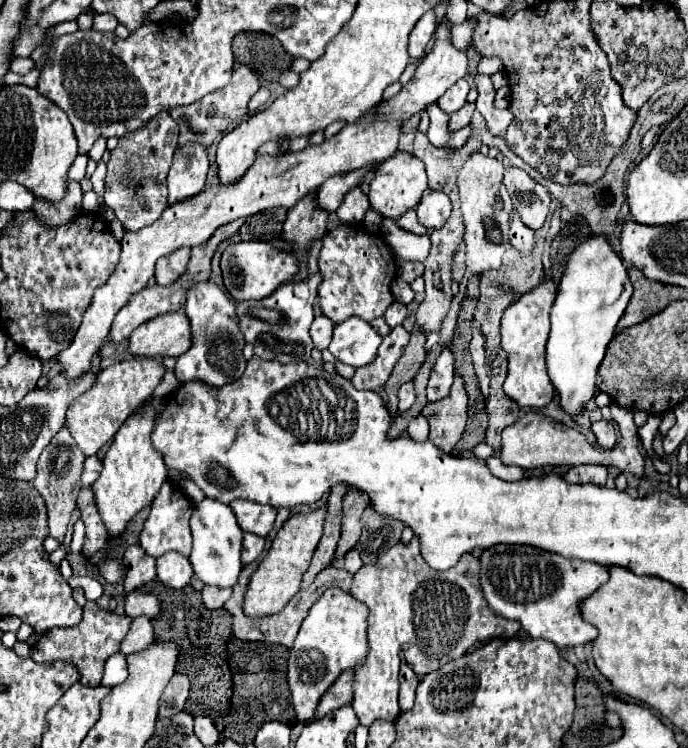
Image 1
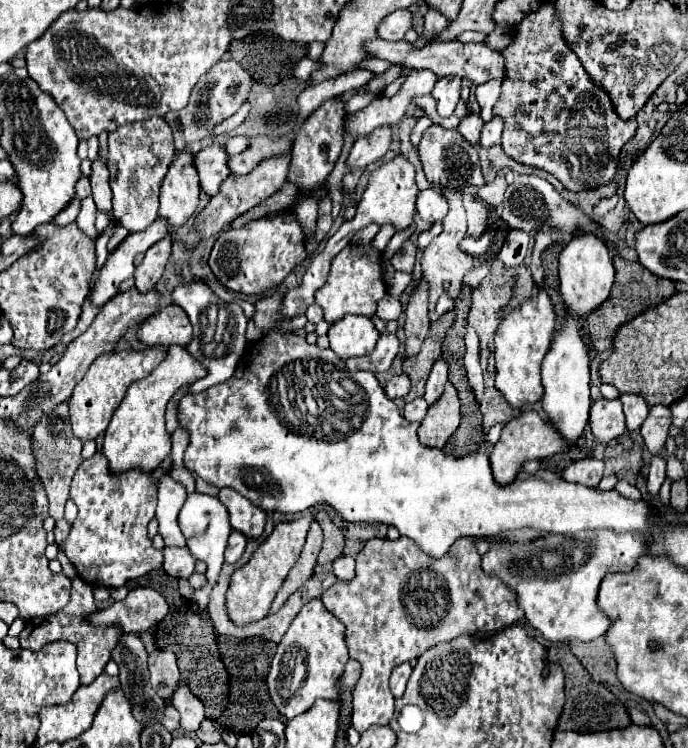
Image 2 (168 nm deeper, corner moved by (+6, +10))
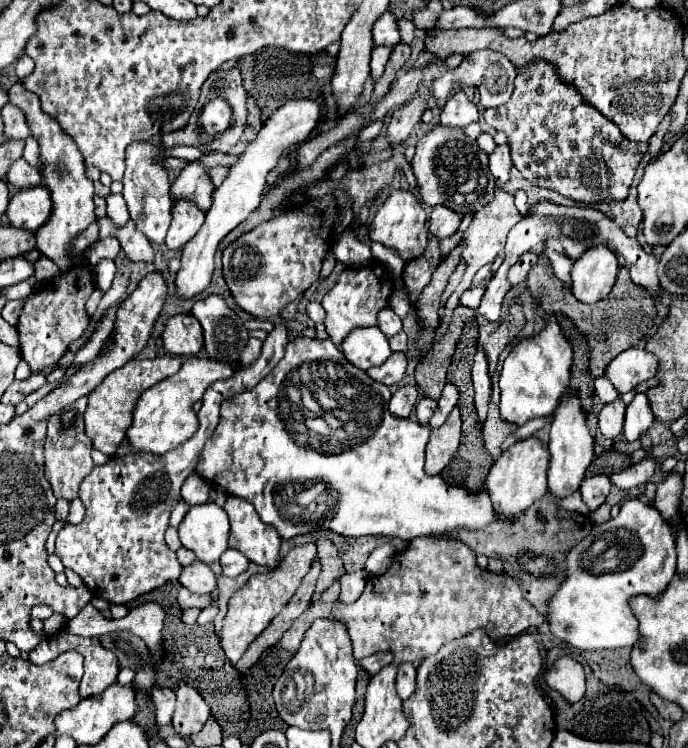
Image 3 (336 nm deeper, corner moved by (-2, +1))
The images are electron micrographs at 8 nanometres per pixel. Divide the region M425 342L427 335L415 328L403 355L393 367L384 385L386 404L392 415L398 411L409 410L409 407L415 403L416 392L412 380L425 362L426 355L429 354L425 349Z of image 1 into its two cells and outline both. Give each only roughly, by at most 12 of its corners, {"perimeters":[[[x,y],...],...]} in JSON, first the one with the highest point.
{"perimeters":[[[415,328],[384,385],[386,404],[398,413],[398,390],[425,362],[427,335]],[[412,381],[398,390],[398,411],[409,410],[415,403]]]}

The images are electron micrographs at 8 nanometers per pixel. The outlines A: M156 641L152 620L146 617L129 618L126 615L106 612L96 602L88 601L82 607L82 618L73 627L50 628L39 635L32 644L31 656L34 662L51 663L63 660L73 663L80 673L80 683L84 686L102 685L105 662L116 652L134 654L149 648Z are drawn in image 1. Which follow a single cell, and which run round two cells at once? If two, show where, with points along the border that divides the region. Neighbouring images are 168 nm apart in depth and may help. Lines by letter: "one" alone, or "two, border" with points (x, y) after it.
A: two, border (132, 619), (128, 631), (119, 646), (120, 651)

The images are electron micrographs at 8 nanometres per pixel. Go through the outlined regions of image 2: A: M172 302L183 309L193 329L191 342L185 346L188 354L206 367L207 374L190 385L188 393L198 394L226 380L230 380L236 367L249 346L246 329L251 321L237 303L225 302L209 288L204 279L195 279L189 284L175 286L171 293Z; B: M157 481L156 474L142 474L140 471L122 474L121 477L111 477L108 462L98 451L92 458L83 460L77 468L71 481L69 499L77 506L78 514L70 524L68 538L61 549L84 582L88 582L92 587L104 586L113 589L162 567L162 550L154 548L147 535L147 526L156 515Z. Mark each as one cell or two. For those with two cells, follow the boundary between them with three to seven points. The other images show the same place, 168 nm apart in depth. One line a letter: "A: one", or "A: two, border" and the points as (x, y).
A: one
B: one

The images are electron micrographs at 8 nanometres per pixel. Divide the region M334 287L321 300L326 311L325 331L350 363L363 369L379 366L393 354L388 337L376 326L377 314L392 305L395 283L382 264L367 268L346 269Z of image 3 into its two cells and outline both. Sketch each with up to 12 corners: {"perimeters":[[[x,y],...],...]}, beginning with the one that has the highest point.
{"perimeters":[[[378,263],[345,268],[321,302],[340,348],[376,326],[395,283]],[[379,327],[351,330],[340,350],[363,369],[393,354]]]}

